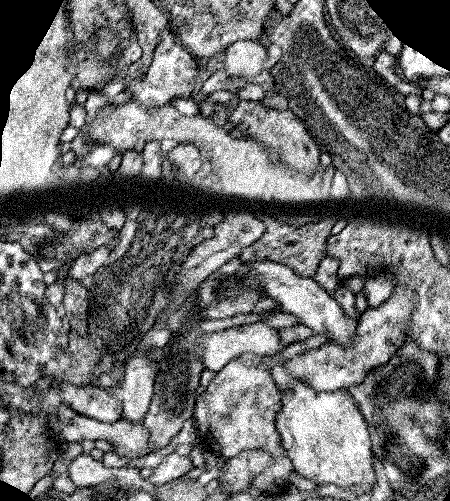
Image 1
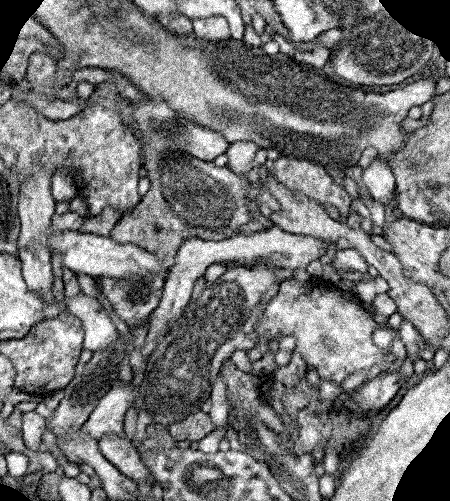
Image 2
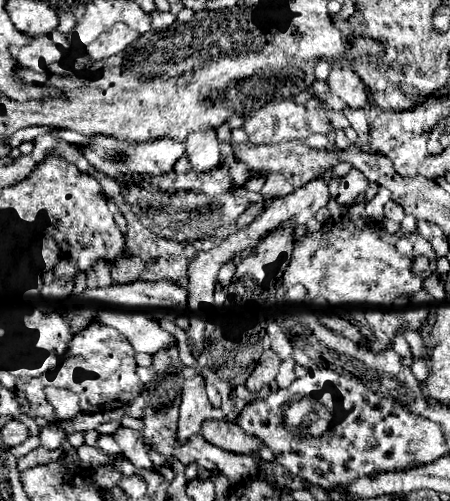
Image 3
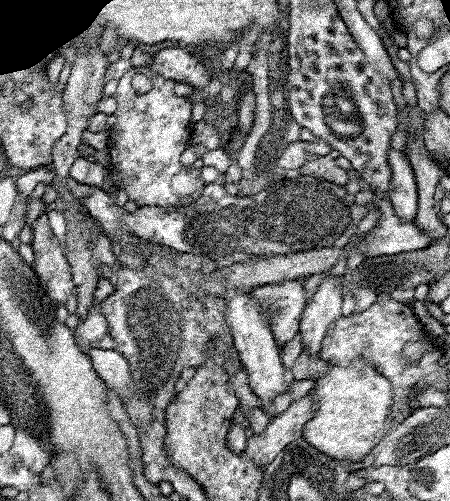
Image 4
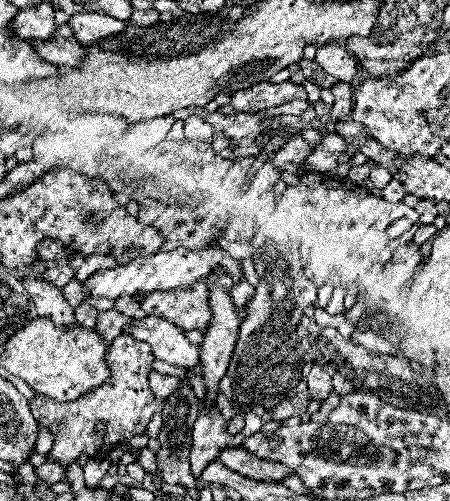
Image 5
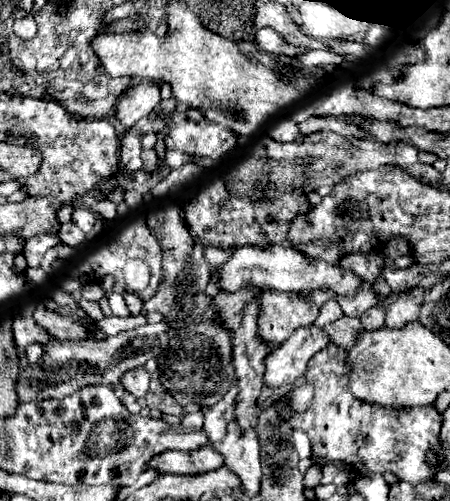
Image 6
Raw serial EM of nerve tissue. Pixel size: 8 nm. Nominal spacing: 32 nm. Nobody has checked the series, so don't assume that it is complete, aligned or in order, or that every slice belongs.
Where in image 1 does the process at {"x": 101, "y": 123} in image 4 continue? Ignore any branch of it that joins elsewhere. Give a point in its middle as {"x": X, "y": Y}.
{"x": 128, "y": 165}

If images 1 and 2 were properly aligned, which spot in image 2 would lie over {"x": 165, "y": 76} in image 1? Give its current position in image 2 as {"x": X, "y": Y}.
{"x": 417, "y": 249}

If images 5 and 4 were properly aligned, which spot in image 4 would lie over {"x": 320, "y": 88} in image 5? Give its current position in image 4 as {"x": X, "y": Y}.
{"x": 30, "y": 204}

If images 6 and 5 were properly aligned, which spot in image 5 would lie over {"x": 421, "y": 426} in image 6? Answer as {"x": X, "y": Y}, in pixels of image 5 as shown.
{"x": 50, "y": 412}

